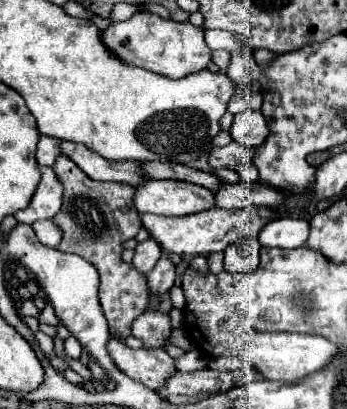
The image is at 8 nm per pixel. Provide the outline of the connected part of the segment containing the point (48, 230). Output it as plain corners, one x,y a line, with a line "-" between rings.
37,221
33,223
33,229
39,237
39,241
47,247
57,247
61,241
61,229
53,221

